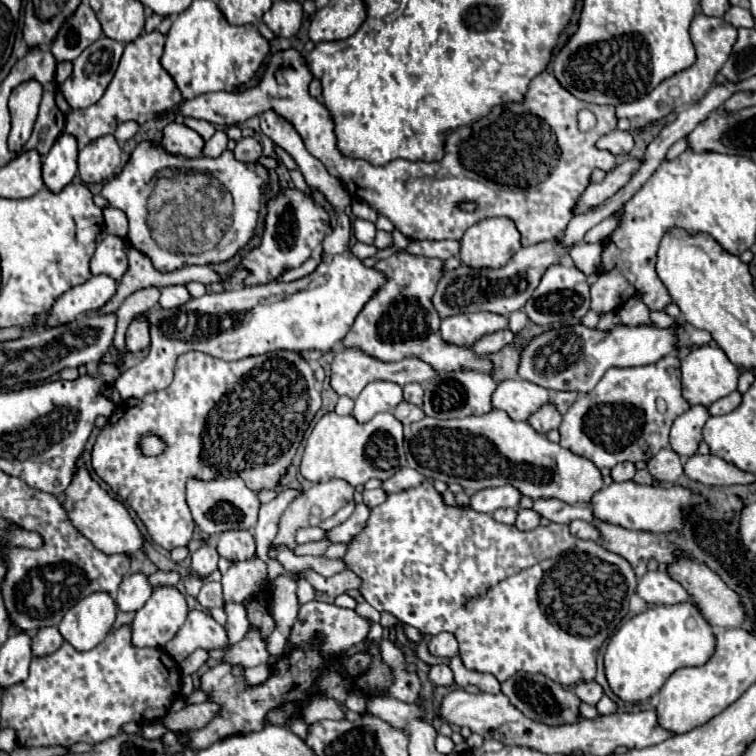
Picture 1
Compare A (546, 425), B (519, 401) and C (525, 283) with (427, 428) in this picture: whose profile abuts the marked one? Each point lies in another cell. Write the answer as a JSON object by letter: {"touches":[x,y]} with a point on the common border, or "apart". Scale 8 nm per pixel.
{"A":{"touches":[535,430]},"B":{"touches":[509,416]},"C":"apart"}

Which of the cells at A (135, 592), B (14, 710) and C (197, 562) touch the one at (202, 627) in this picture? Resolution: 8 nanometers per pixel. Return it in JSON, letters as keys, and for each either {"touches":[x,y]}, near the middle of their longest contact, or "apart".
{"A":"apart","B":{"touches":[171,656]},"C":"apart"}

